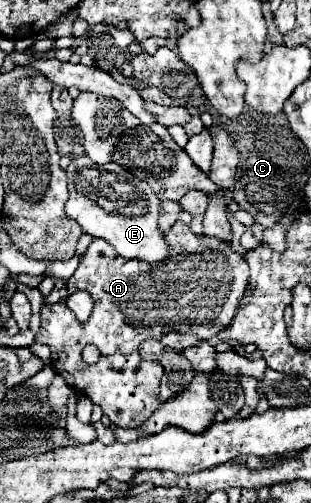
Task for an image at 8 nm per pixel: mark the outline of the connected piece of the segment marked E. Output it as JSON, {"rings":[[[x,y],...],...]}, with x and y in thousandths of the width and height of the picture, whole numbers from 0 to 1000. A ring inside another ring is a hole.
{"rings":[[[289,312],[232,316],[219,328],[219,380],[219,431],[244,435],[283,467],[341,475],[386,511],[508,523],[547,507],[547,483],[508,455],[514,419],[502,404],[514,404],[514,396],[495,392],[469,360],[405,344],[405,336],[392,336],[379,324],[354,320],[315,328],[289,320]]]}

